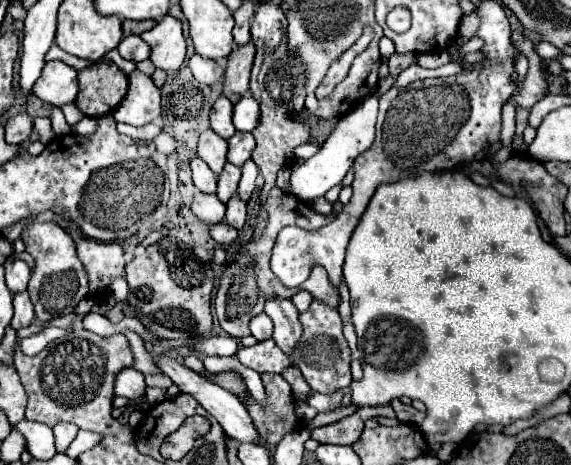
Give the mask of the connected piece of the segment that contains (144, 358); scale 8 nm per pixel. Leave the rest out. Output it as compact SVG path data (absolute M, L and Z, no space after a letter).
M123 330L123 336L129 340L131 350L133 350L133 354L135 354L135 364L133 364L135 370L141 370L145 376L148 374L163 374L162 371L155 366L151 354L145 350L143 340L141 340L133 330Z

